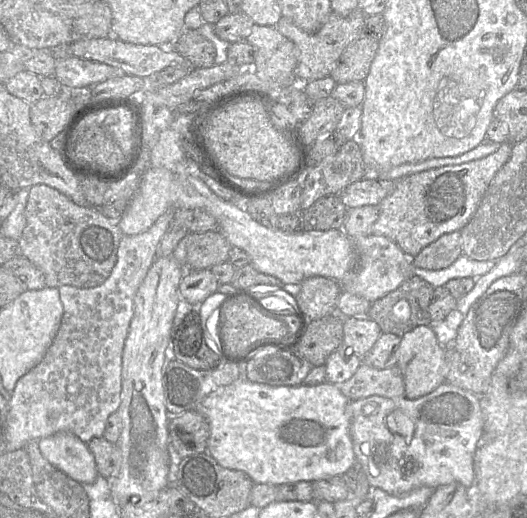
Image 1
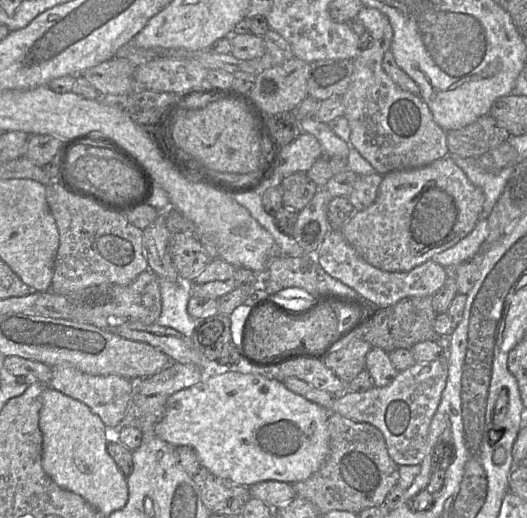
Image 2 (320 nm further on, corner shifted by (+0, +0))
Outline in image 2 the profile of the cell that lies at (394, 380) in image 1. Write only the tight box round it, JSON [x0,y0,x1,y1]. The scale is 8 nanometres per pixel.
[330,358,447,466]

